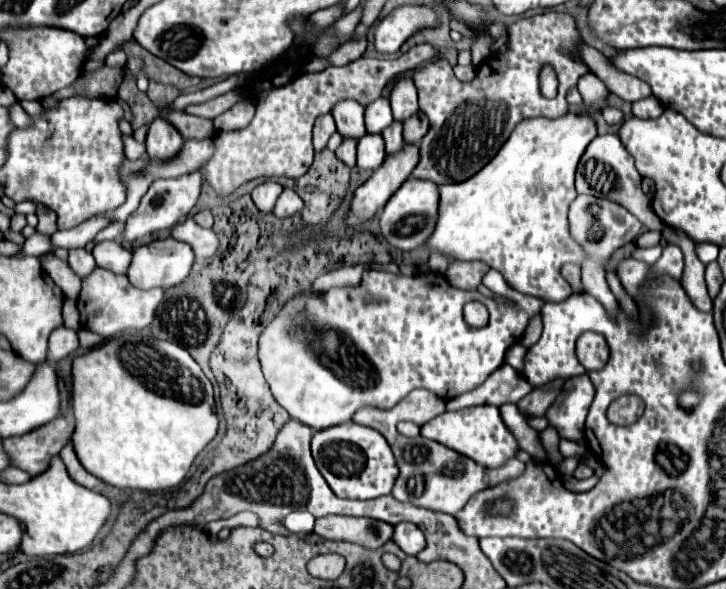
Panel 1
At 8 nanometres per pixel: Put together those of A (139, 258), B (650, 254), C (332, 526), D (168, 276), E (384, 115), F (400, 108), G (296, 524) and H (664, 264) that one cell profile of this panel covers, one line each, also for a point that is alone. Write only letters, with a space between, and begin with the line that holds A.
A D
B
C
E
F
G
H

